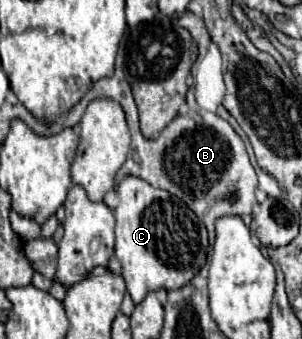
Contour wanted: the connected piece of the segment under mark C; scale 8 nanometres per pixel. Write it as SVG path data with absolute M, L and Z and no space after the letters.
M128 176L116 190L120 196L120 204L114 210L116 258L122 264L122 276L134 304L140 304L148 292L156 292L160 288L178 290L186 286L206 264L206 226L182 200L140 178Z

